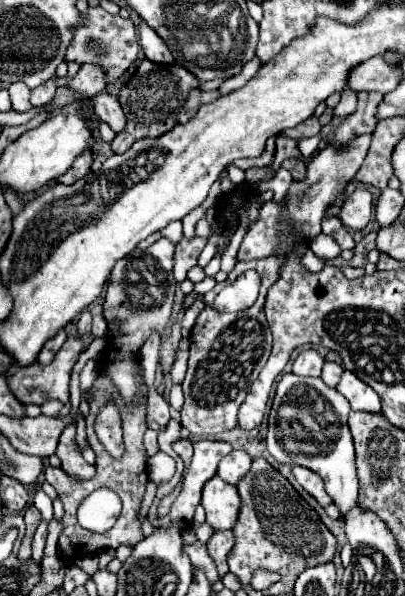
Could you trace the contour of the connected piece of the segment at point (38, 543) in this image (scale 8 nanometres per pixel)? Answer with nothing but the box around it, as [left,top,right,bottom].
[33,519,47,563]

